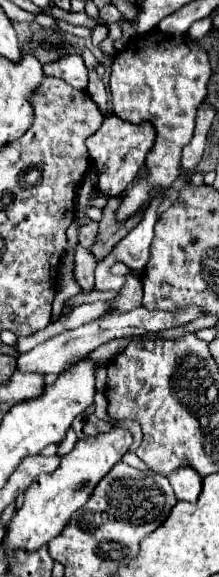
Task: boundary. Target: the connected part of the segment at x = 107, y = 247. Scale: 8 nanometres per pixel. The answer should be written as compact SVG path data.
M114 197L114 199L108 199L108 203L104 205L102 209L102 219L100 219L100 227L98 227L98 237L94 241L94 245L90 247L90 253L96 257L96 261L102 261L112 249L114 245L126 237L142 217L132 217L124 223L116 223L116 207L120 203L120 197Z

